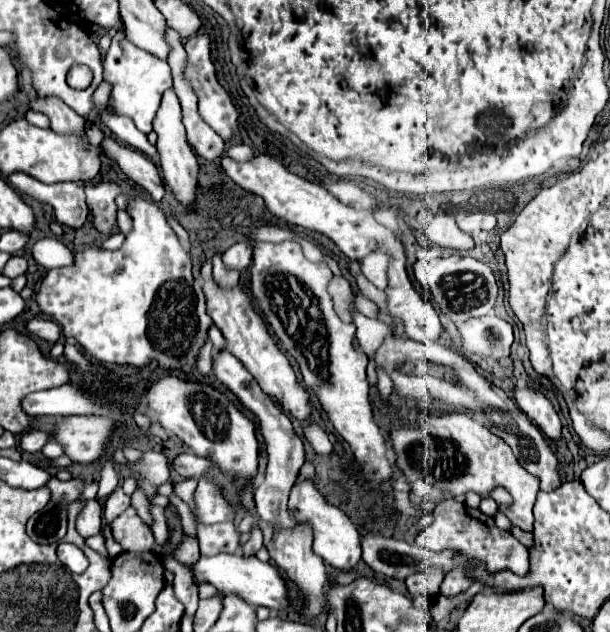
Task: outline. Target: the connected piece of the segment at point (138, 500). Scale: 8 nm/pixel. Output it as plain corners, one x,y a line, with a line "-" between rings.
136,488
136,492
132,494
132,506
136,508
138,516
140,516
140,518
150,526
150,524
152,524
152,516
150,516
150,510
148,510
150,502
148,502
146,492
144,492
142,488

